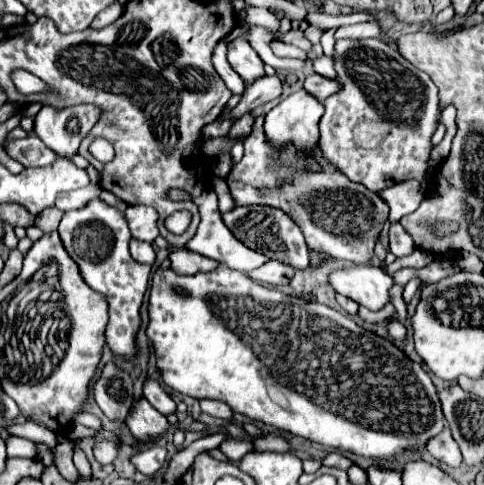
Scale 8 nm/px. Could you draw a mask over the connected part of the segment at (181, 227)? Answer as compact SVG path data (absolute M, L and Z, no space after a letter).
M180 210L180 212L174 212L170 214L166 220L164 220L164 226L168 232L172 234L184 234L184 230L188 230L190 226L190 212L188 210Z

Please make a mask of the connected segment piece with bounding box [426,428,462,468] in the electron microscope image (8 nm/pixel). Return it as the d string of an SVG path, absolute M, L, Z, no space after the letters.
M446 428L442 434L438 434L436 438L432 438L426 446L426 450L440 462L452 466L452 468L458 468L462 464L462 454L460 454L460 448L458 444L454 442L450 430Z

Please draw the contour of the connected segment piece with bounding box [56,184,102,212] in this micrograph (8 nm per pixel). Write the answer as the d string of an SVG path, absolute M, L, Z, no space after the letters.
M88 184L86 188L80 188L78 192L64 192L56 198L56 208L62 212L70 212L70 210L80 210L84 208L92 198L100 196L100 186L98 184Z

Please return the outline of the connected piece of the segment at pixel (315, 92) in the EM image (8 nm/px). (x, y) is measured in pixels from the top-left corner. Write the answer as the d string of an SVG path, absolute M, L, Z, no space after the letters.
M312 72L312 74L306 76L304 88L306 88L312 96L316 96L320 102L324 102L324 98L328 98L328 96L332 96L332 94L336 94L336 92L340 90L340 82L336 82L336 80L332 80L332 78L324 78L324 76Z

